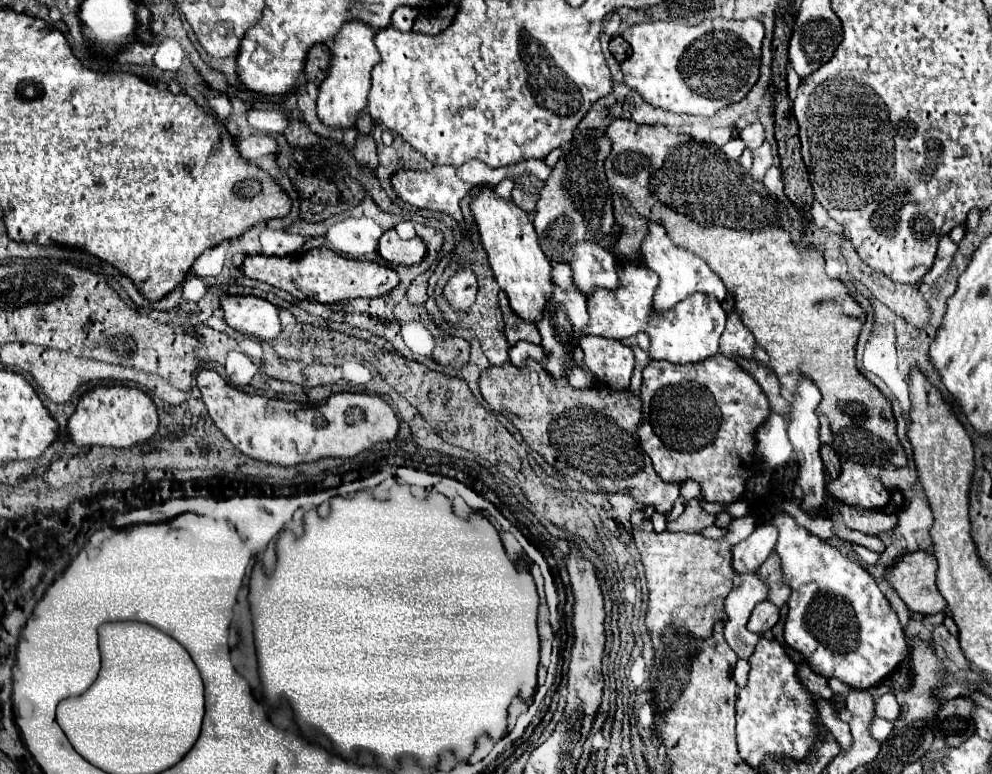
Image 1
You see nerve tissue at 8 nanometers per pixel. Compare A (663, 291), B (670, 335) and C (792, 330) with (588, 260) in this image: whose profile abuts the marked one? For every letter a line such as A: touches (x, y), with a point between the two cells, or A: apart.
A: apart
B: touches (605, 288)
C: touches (612, 253)

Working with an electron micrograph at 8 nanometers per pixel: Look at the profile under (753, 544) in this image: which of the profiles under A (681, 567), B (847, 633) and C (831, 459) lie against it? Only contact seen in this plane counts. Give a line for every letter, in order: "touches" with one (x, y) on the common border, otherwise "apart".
A: touches (732, 549)
B: touches (777, 534)
C: apart

